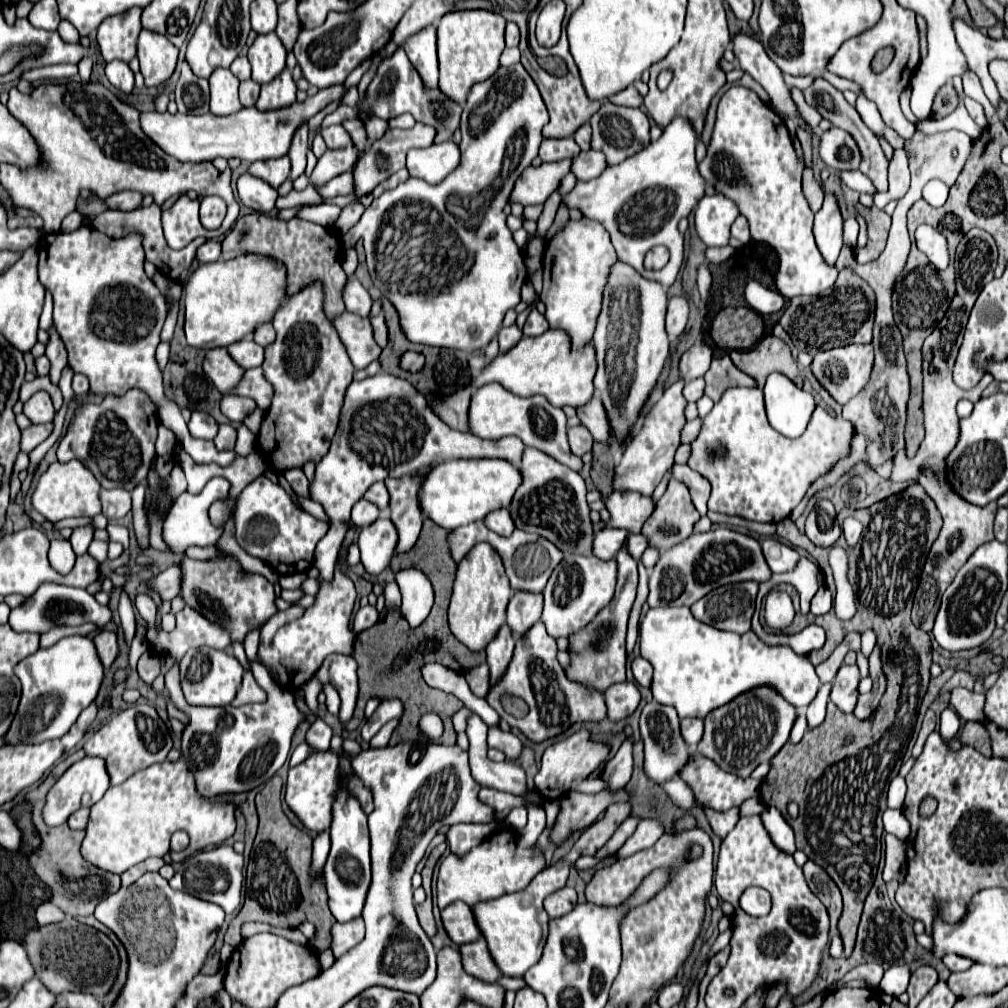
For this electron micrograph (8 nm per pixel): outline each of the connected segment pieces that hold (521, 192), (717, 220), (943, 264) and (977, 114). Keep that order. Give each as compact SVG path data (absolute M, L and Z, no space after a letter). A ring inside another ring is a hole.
M559 160L551 164L541 166L529 166L523 170L523 174L517 178L515 188L509 196L509 202L519 202L523 206L527 204L541 204L549 198L553 188L559 186L561 178L571 172L571 160Z
M723 194L703 196L695 210L695 228L707 246L725 246L731 238L731 224L739 216L739 206Z
M920 225L915 232L916 245L935 268L945 270L949 266L949 248L943 232L929 226Z
M965 97L964 105L974 122L981 128L985 128L987 126L987 119L985 118L984 109L981 104L969 97Z

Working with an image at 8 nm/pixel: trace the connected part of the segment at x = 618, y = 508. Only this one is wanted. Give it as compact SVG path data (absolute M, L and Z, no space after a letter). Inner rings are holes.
M613 492L607 498L607 508L611 512L609 526L639 534L647 518L653 514L655 506L657 502L651 496L643 496L639 492Z

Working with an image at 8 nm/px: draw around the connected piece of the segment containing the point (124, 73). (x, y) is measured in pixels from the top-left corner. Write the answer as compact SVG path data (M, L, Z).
M119 60L109 62L109 64L105 66L105 74L107 74L109 82L111 82L115 88L123 90L125 94L129 94L129 92L133 90L133 72L131 72L131 68L129 68L127 62L119 62Z

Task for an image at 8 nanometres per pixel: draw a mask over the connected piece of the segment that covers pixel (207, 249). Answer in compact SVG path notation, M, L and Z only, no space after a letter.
M207 240L197 252L199 262L217 262L219 258L221 258L221 242L219 240Z

